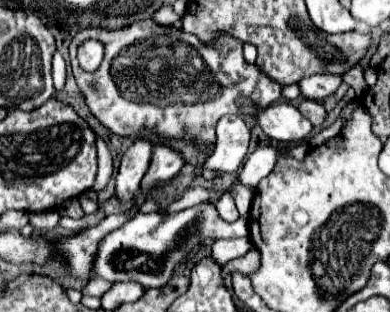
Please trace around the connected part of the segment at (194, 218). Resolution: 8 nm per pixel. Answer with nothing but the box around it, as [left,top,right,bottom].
[94,204,234,288]

